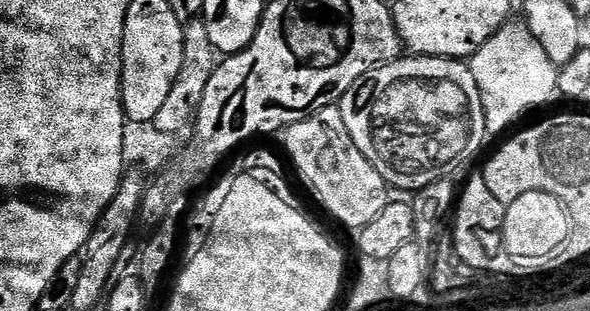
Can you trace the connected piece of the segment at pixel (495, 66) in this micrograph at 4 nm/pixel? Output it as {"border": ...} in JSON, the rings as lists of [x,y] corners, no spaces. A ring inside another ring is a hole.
{"border":[[[524,23],[504,24],[494,36],[468,61],[485,111],[485,131],[490,137],[500,132],[508,133],[513,123],[520,116],[528,114],[532,108],[541,108],[549,104],[553,96],[558,95],[558,69],[547,58],[543,46],[530,34]]]}

